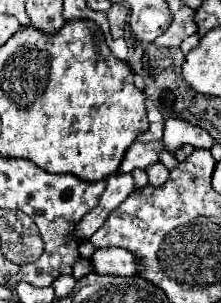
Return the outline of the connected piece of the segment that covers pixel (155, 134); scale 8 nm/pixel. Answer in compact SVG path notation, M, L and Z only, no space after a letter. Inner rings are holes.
M150 123L148 131L144 131L144 135L138 135L138 141L160 141L162 139L162 131L164 131L164 123Z

